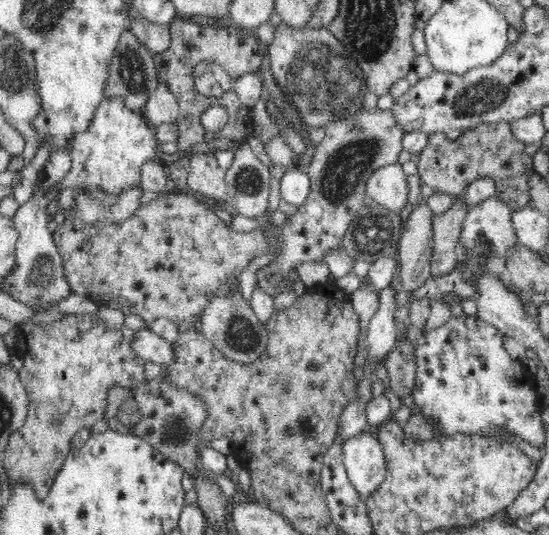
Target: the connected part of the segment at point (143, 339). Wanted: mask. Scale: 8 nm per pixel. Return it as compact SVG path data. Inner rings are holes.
M143 329L138 332L136 338L130 341L130 345L134 347L134 353L138 357L159 365L170 364L176 358L174 349L172 349L172 343L164 340L164 338L161 338L149 329Z

